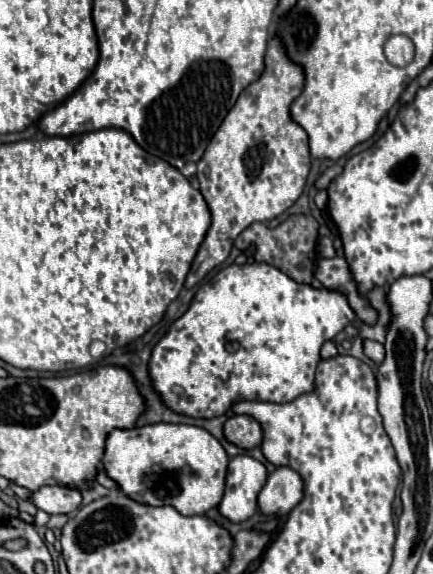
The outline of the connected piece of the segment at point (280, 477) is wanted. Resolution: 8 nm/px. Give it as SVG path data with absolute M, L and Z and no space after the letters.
M277 467L259 493L259 509L265 515L287 515L303 499L303 479L291 467Z

